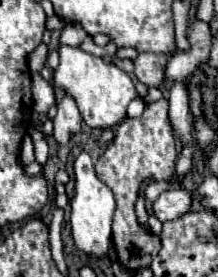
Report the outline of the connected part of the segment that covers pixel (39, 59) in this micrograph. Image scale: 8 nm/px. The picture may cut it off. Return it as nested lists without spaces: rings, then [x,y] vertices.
[[[40,43],[28,57],[28,65],[30,65],[30,71],[40,71],[46,63],[46,45]]]

